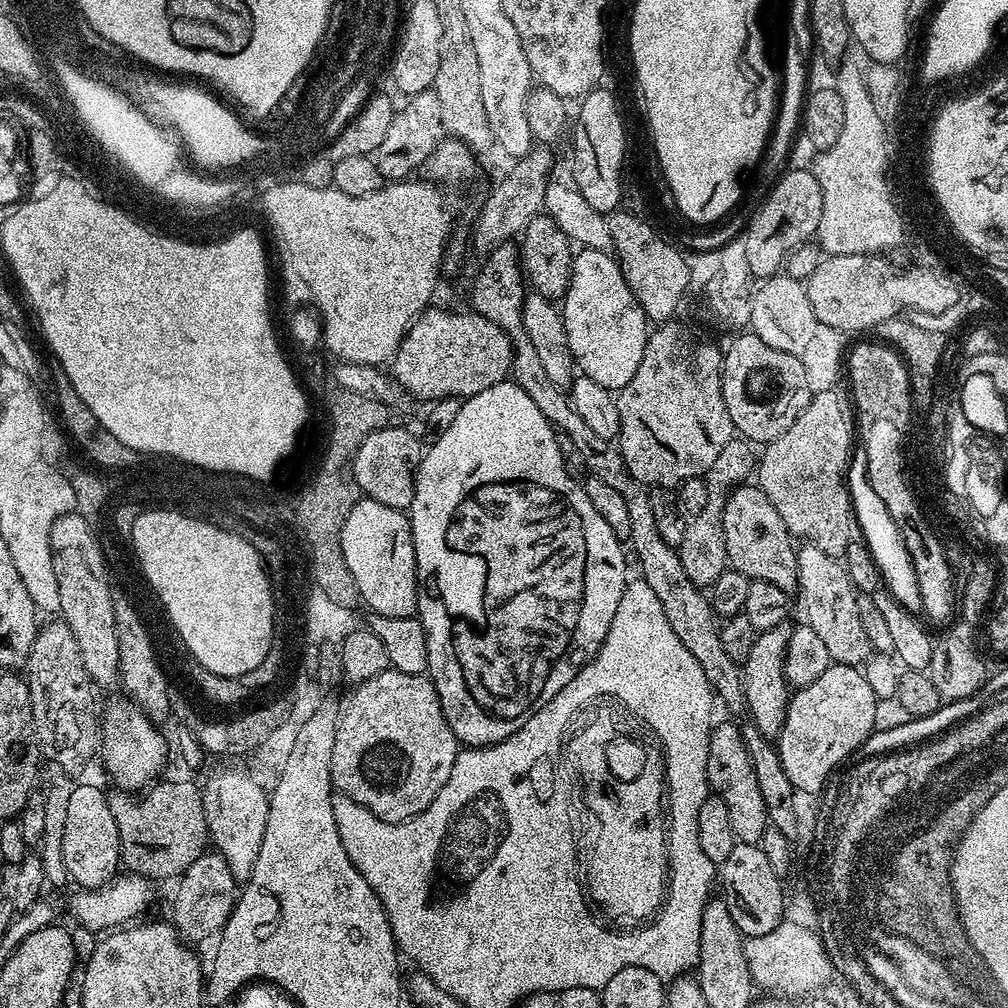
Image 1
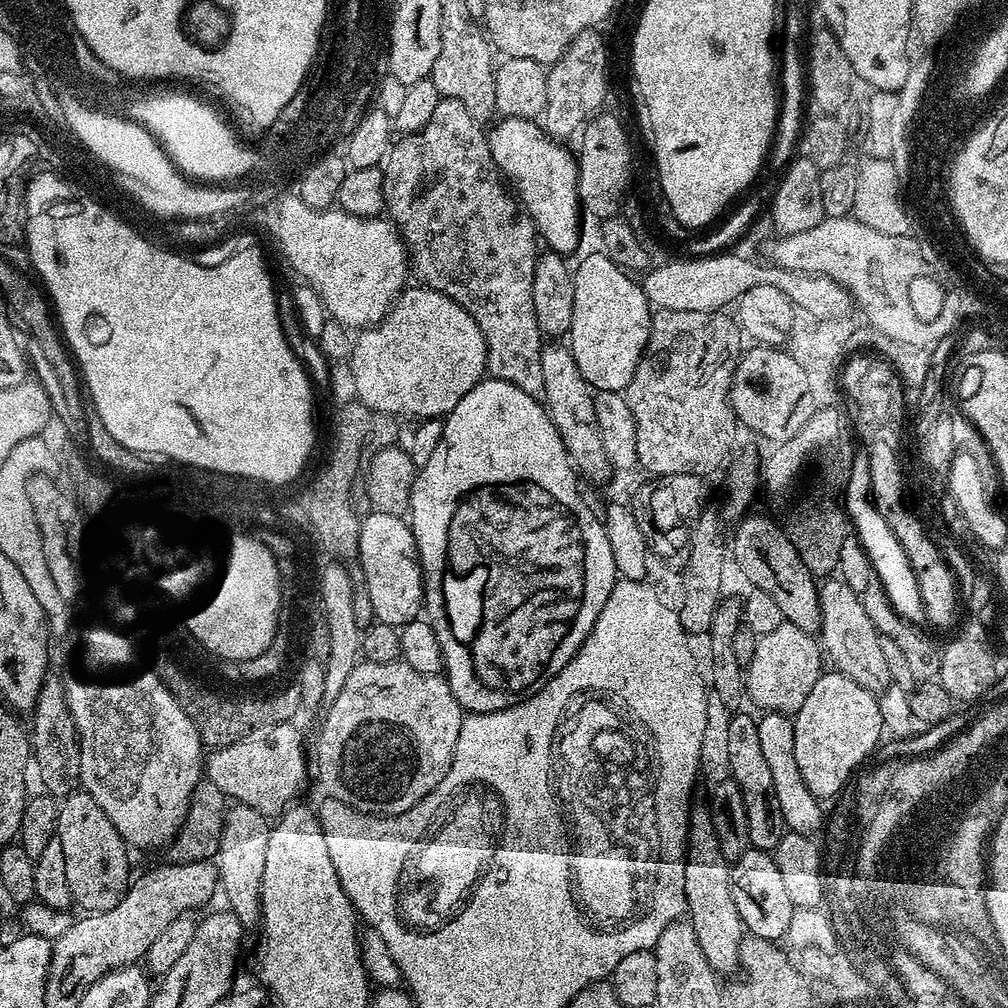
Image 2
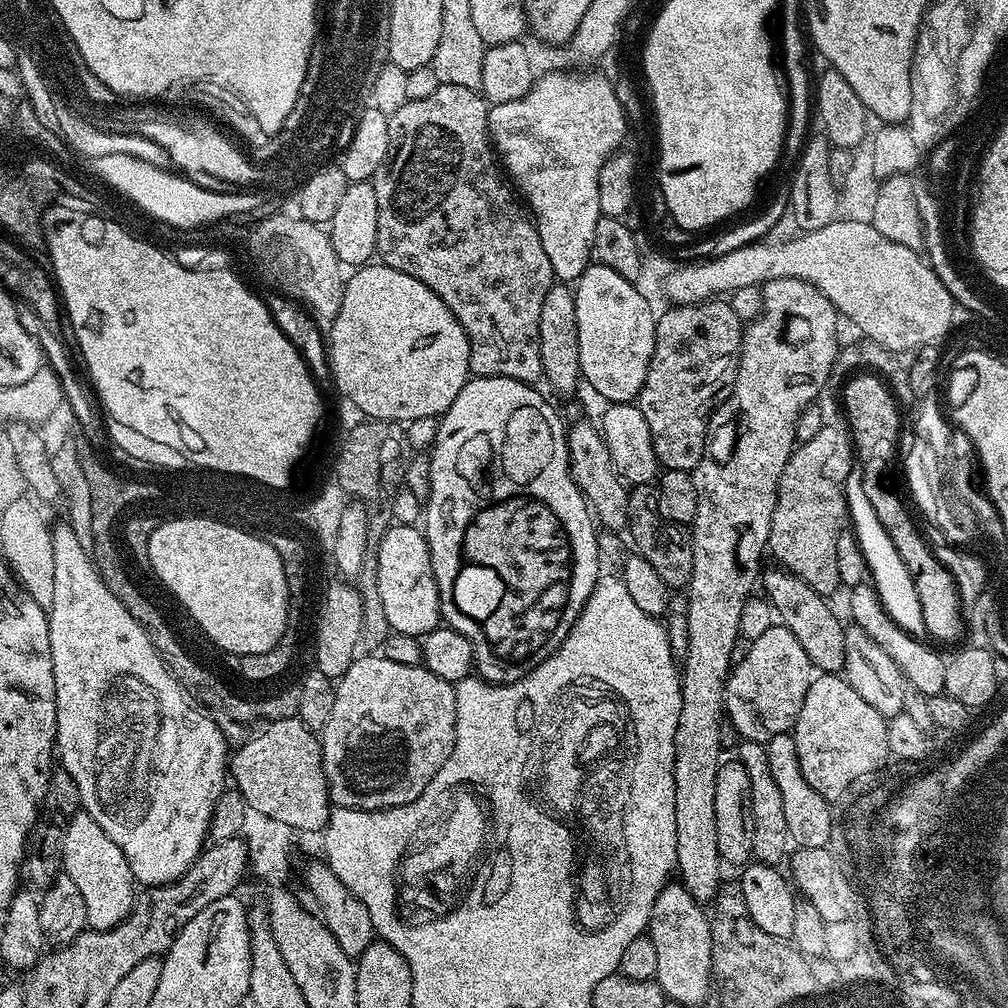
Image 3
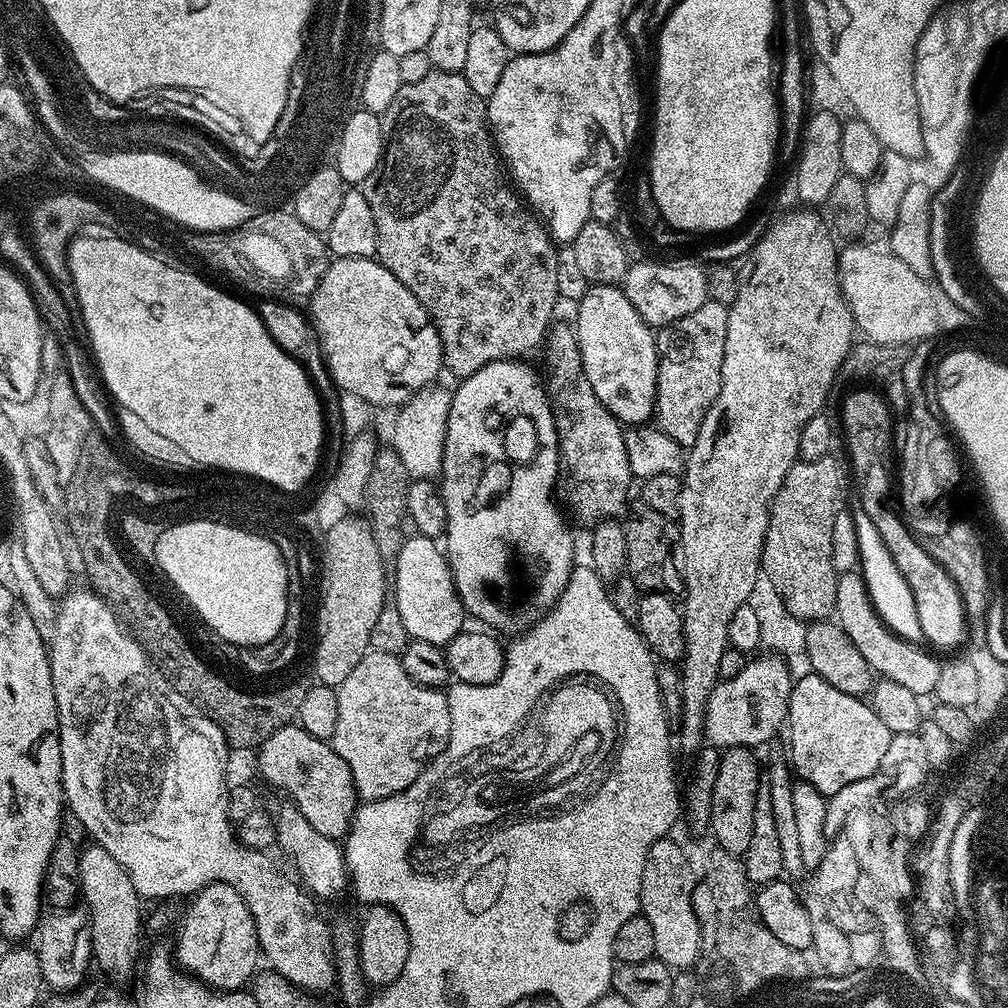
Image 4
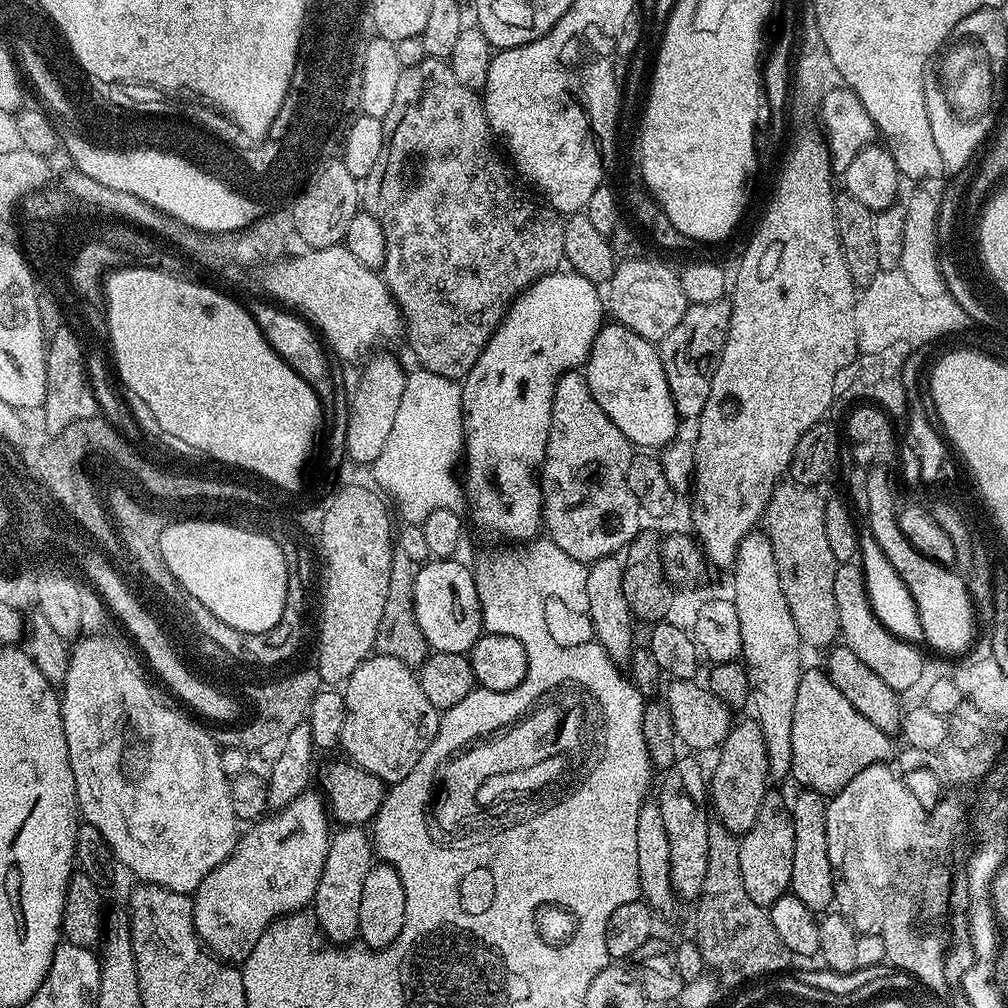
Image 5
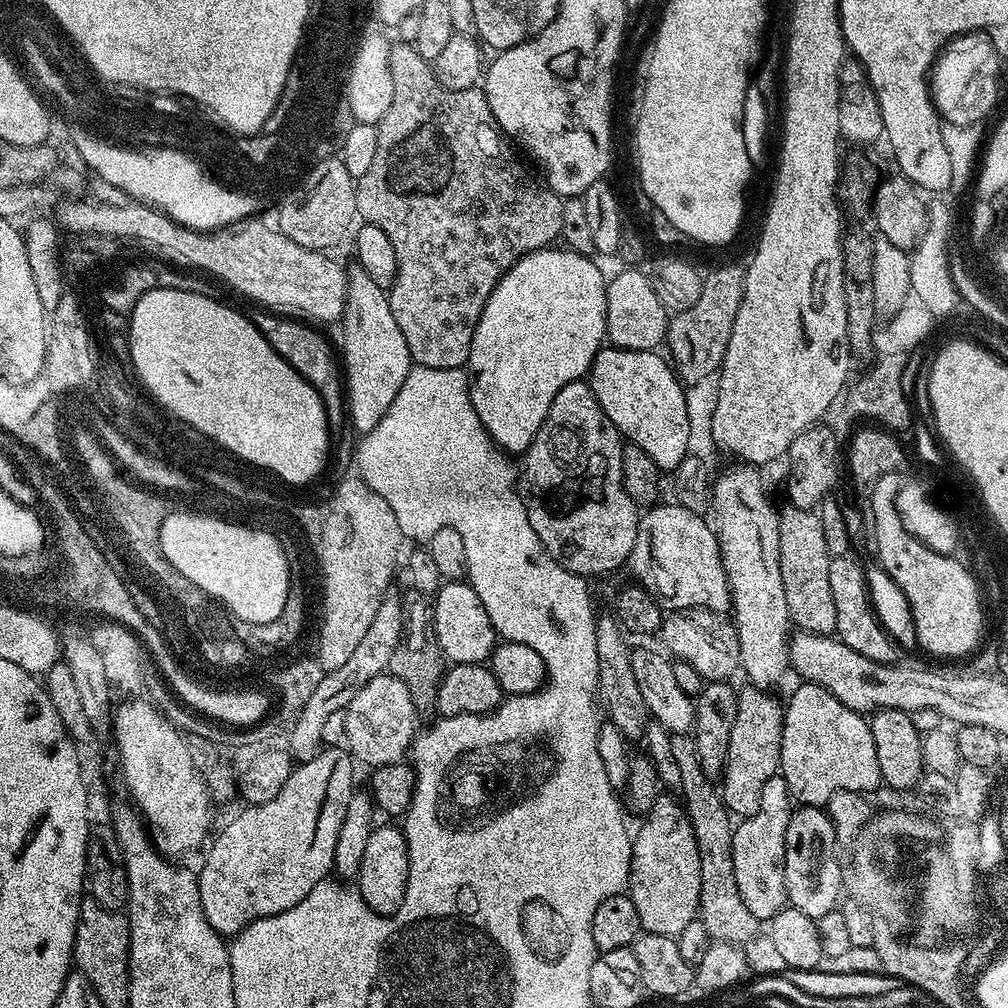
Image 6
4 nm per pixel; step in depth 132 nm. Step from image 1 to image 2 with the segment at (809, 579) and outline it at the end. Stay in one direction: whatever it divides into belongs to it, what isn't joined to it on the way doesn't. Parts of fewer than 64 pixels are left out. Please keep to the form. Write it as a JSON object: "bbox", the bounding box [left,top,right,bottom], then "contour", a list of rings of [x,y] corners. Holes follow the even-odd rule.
{"bbox":[819,578,892,694],"contour":[[[828,578],[819,585],[820,589],[820,630],[819,643],[832,659],[831,667],[846,678],[858,682],[867,692],[881,694],[892,684],[889,667],[881,651],[880,631],[870,622],[866,606],[862,606],[860,593],[850,590],[839,578]]]}

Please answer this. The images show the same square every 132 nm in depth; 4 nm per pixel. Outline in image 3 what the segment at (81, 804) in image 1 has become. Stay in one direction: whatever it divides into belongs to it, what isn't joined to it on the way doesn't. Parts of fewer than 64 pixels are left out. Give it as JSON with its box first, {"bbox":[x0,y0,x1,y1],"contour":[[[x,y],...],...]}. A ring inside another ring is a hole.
{"bbox":[60,810,138,931],"contour":[[[81,810],[67,821],[60,853],[64,855],[63,875],[72,879],[78,890],[82,890],[82,899],[86,902],[87,927],[91,931],[110,930],[132,913],[138,888],[130,870],[130,862],[126,862],[126,854],[118,850],[110,834],[106,834],[106,830],[102,830],[102,826],[98,826],[88,812]]]}

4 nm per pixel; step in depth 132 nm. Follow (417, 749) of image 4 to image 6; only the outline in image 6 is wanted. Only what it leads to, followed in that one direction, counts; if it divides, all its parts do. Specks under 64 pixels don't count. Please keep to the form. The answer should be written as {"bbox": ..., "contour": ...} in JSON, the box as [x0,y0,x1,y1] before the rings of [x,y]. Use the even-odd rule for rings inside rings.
{"bbox":[344,674,418,769],"contour":[[[385,674],[370,678],[358,694],[344,709],[346,712],[346,748],[357,761],[368,764],[369,769],[381,768],[387,764],[398,764],[409,755],[417,739],[416,719],[418,713],[410,690],[397,676]]]}

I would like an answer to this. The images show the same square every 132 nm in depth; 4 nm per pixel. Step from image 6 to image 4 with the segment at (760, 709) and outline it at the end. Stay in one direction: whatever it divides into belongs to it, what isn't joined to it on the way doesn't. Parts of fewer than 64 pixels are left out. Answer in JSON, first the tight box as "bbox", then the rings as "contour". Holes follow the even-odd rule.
{"bbox":[710,748,762,854],"contour":[[[750,748],[727,749],[721,755],[718,774],[714,778],[710,832],[716,835],[715,843],[727,852],[743,854],[750,846],[756,801],[762,792],[762,764],[756,761],[756,755]]]}

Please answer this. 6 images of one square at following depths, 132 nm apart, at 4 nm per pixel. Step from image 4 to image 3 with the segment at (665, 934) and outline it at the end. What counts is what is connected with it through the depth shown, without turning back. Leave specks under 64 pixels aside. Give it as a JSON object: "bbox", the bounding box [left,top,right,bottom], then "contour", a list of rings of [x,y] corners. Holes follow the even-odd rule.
{"bbox":[647,882,712,1006],"contour":[[[669,882],[654,902],[647,935],[654,942],[658,954],[656,983],[668,1000],[681,1006],[703,1005],[712,987],[712,925],[709,913],[679,882]]]}

